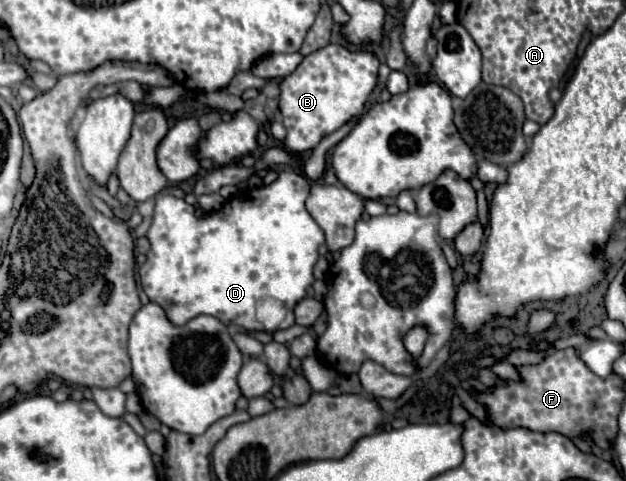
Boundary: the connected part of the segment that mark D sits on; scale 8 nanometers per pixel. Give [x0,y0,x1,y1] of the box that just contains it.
[139,171,321,329]

